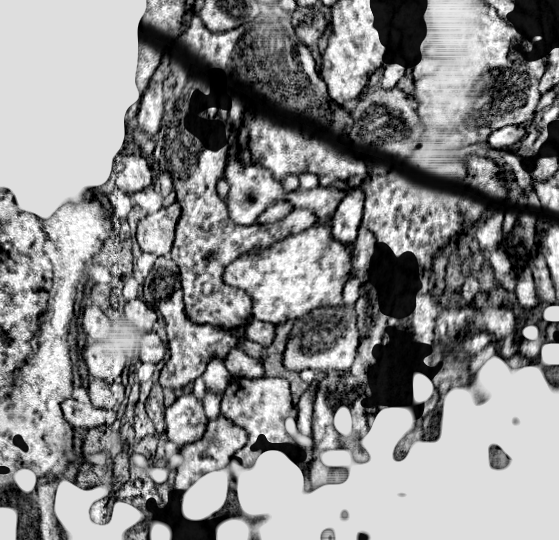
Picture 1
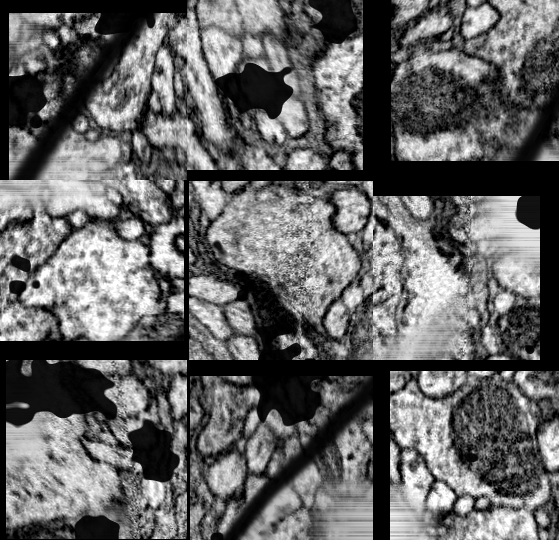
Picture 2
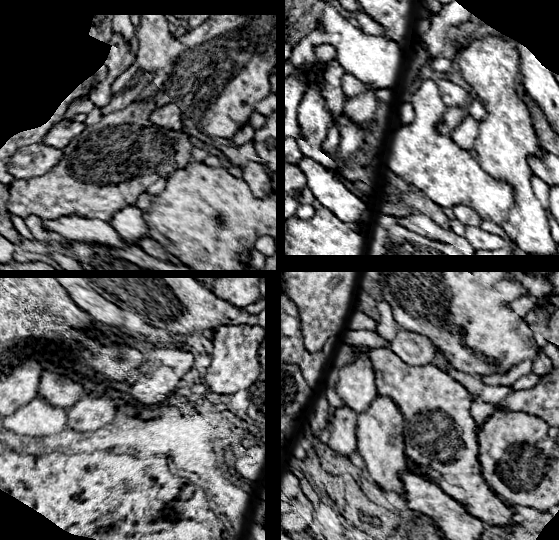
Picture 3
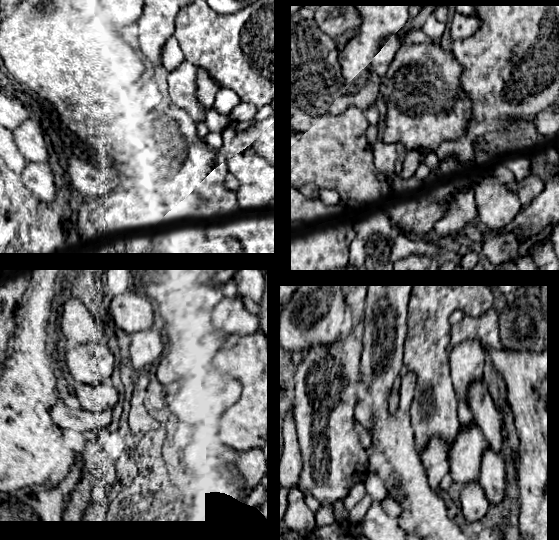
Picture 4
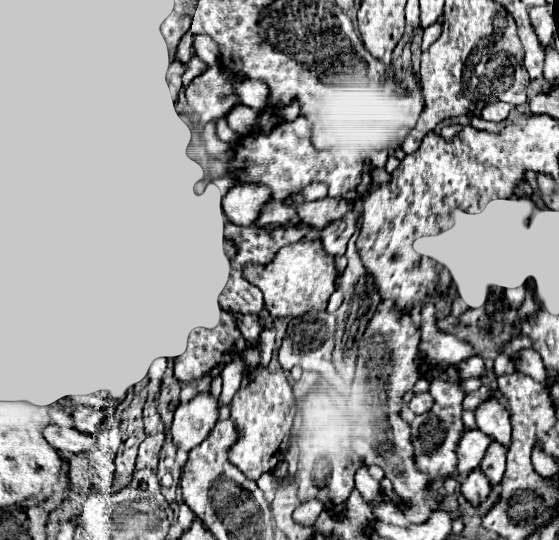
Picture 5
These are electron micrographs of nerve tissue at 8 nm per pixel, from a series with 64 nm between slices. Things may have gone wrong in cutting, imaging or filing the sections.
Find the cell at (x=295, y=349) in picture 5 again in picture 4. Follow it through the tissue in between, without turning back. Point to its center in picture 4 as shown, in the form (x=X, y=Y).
(x=318, y=314)

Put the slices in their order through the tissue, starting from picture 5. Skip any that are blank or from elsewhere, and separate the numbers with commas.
5, 1, 4, 2, 3

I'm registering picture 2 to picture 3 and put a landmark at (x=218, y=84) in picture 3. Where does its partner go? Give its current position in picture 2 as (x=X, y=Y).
(x=442, y=123)

